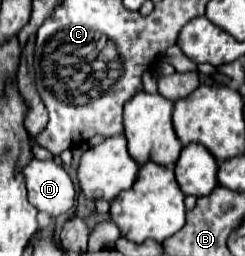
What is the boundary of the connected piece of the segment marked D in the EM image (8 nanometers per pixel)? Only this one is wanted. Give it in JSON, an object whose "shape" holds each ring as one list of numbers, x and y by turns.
{"shape":[[32,158,22,174,26,178,28,200,48,216,58,218,74,204,74,186,66,170,54,160]]}

